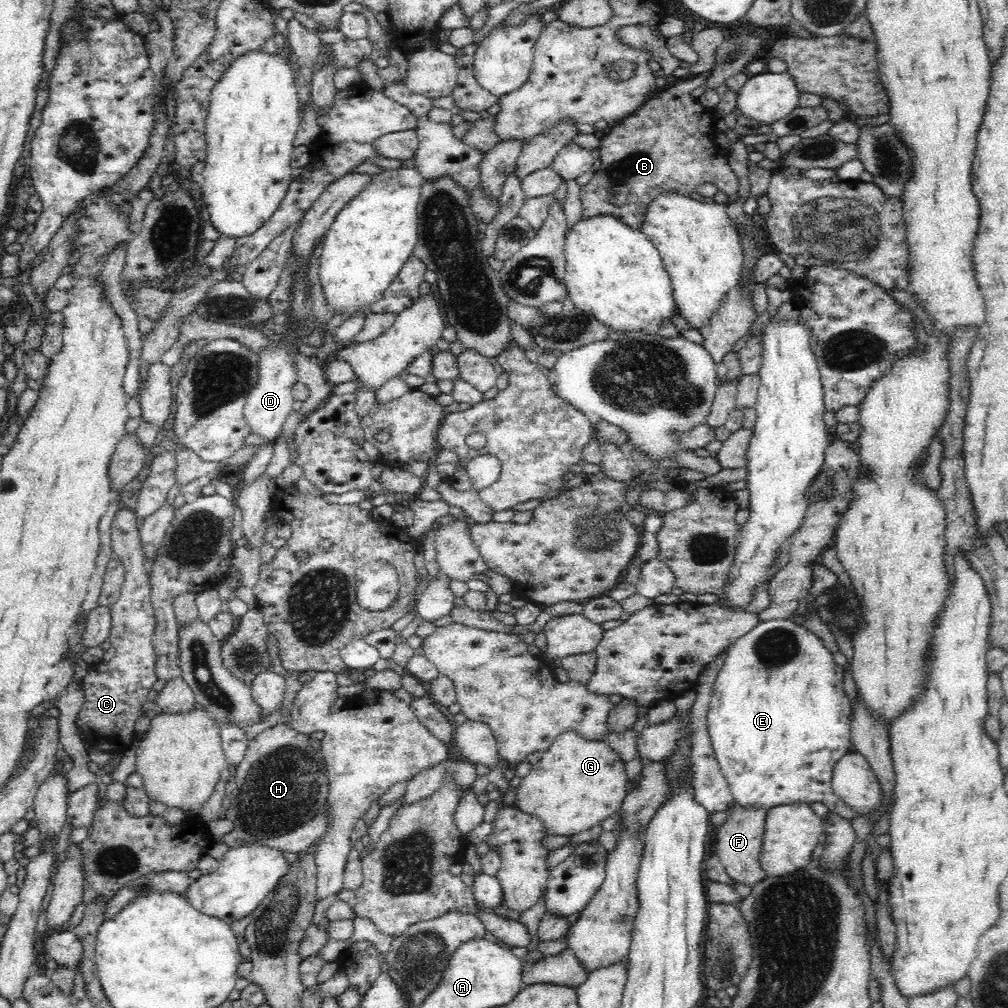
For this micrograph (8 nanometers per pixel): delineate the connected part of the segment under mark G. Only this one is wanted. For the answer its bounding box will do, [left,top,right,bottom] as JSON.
[514,731,629,836]

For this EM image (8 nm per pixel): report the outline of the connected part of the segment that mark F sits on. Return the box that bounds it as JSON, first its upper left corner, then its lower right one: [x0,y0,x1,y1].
[716,805,768,886]

